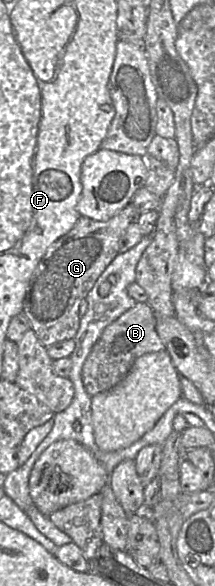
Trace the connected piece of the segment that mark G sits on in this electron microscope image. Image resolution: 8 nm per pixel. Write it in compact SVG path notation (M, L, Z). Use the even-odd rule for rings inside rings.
M131 201L108 221L80 216L75 226L48 248L35 268L23 303L23 313L44 347L75 338L80 326L82 301L120 253L120 239L136 219Z

